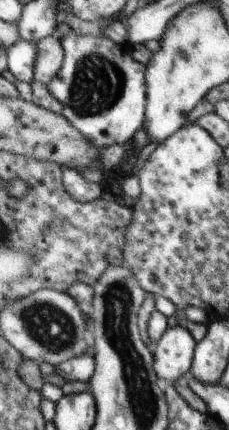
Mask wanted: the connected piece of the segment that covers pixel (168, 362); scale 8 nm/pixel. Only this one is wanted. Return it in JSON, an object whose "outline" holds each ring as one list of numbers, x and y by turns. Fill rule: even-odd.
{"outline":[[167,328,152,353,156,377,174,383,190,374,196,344,186,328]]}

